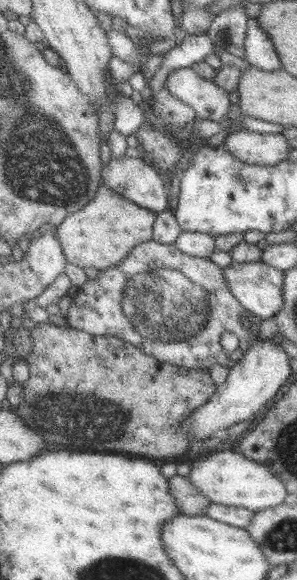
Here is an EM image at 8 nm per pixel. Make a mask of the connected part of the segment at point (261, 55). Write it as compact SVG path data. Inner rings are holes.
M255 18L248 19L243 42L243 60L264 72L272 72L281 68L281 62L267 34L257 25Z

